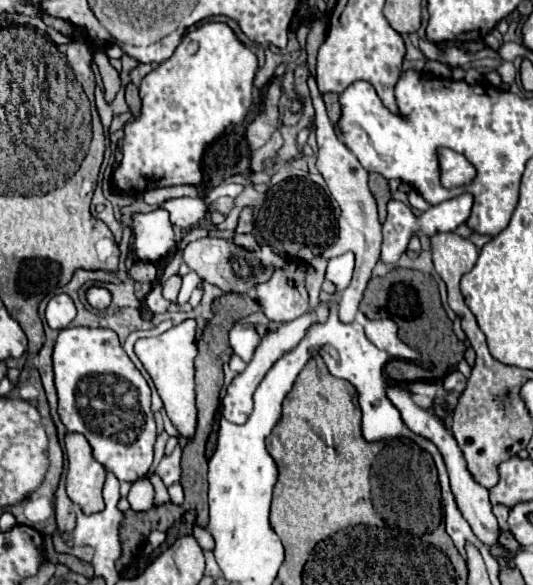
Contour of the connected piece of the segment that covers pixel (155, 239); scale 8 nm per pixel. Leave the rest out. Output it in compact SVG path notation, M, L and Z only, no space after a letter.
M164 208L132 214L130 230L136 240L134 256L140 262L156 262L164 258L176 244L170 214Z

